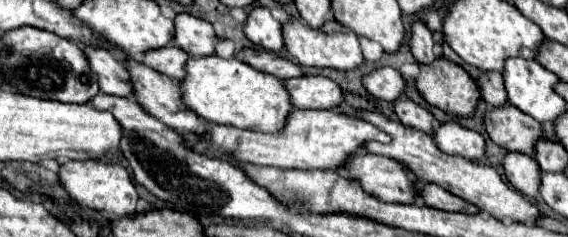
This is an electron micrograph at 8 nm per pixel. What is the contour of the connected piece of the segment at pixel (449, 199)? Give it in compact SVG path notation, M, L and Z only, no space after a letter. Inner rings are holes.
M426 183L422 187L422 195L426 195L426 199L422 199L426 205L440 209L440 211L452 211L452 213L468 213L468 215L476 215L480 213L480 209L472 203L466 203L464 199L452 195L450 191L434 185L434 183Z

